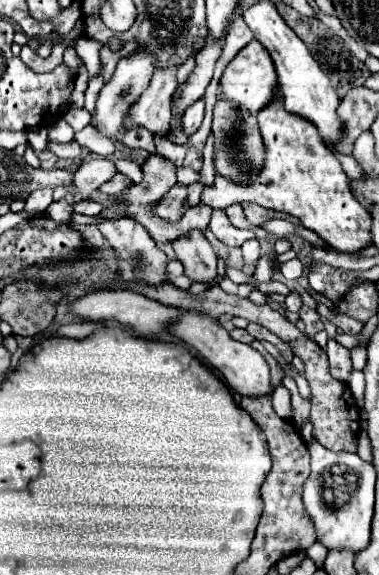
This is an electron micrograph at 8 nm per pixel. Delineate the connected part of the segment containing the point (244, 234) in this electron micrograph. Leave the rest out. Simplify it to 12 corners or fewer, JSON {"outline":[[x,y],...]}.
{"outline":[[215,212],[209,230],[227,246],[255,238],[253,230],[231,226],[225,212]]}

